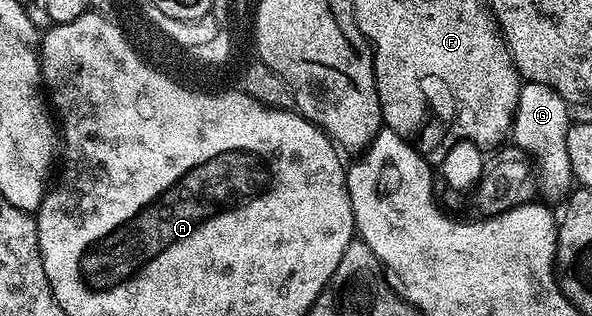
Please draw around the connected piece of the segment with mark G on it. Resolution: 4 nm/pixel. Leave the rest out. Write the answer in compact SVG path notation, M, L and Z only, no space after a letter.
M524 82L520 87L516 115L512 121L510 138L522 152L532 159L535 177L538 179L538 190L549 198L549 203L567 199L574 189L570 152L566 152L566 136L570 125L568 118L570 103L554 88L546 88L546 84Z

